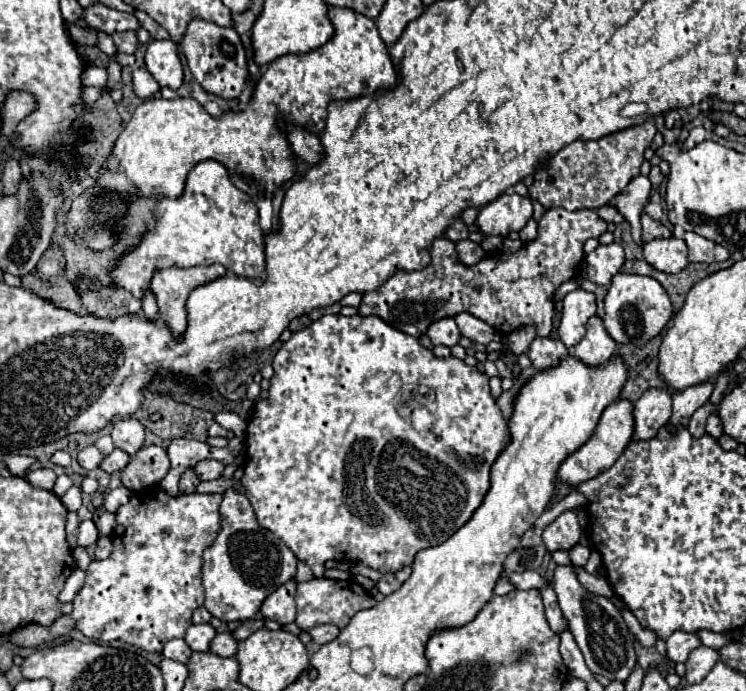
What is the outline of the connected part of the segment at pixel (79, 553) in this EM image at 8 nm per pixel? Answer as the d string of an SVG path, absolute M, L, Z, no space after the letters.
M76 546L74 548L74 560L77 566L80 566L82 570L86 571L88 568L88 564L92 562L92 558L90 558L90 552L88 552L88 548L82 548L82 546Z

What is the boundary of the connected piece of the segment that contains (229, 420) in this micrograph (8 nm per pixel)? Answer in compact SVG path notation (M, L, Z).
M220 412L220 414L216 414L216 422L218 422L222 428L234 432L238 438L244 438L244 436L246 436L246 420L240 418L240 416L234 414L234 412Z

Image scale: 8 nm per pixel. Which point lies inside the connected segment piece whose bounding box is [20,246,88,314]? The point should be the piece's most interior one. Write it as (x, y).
(48, 280)

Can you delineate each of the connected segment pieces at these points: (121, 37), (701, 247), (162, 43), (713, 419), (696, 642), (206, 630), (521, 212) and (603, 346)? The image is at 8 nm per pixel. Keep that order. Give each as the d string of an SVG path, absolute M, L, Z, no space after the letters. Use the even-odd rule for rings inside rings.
M114 32L112 34L116 50L124 52L124 54L134 54L136 46L138 46L138 38L134 32Z
M686 232L684 240L690 250L690 254L688 254L690 262L722 262L722 260L730 258L730 252L724 246L714 244L712 240L698 236L696 232Z
M152 40L148 44L148 48L146 48L144 58L146 58L148 72L156 78L156 82L160 86L166 86L166 88L172 88L172 90L178 90L182 86L182 80L184 80L184 76L182 76L182 62L178 58L178 46L172 40Z
M710 414L708 422L706 422L706 432L708 432L710 436L714 436L714 438L720 438L720 436L724 434L724 430L722 430L722 422L720 422L718 414Z
M674 632L668 640L666 640L666 648L668 648L668 658L672 662L686 662L688 654L700 646L700 638L698 634L688 634L688 632Z
M192 624L184 636L186 644L194 650L194 652L206 652L210 646L210 640L216 636L216 630L210 624Z
M502 194L494 202L486 204L478 212L476 224L482 234L500 234L508 236L510 232L518 232L532 218L532 200L520 194Z
M592 316L586 324L586 336L580 340L580 344L574 346L574 356L588 366L602 366L614 356L614 352L616 342L608 336L602 318Z

